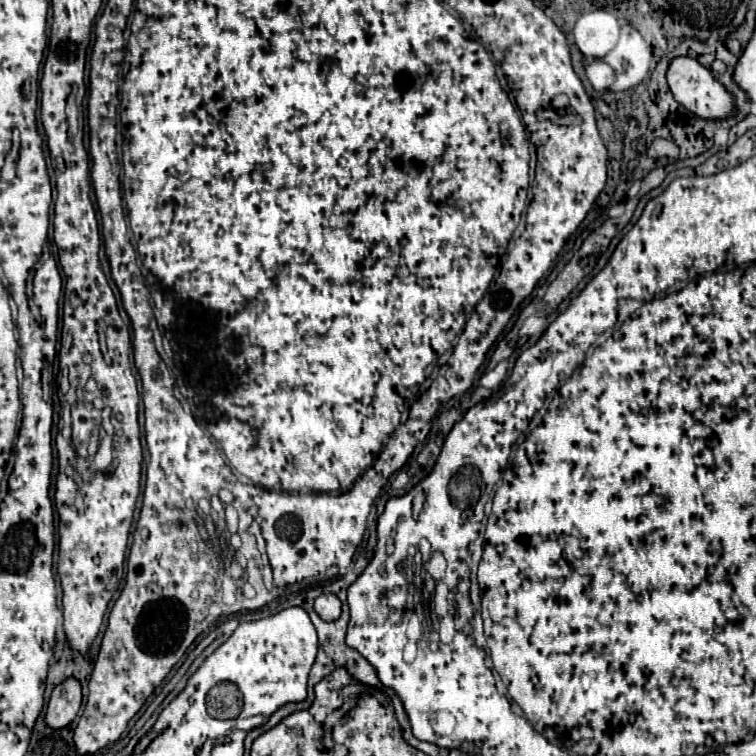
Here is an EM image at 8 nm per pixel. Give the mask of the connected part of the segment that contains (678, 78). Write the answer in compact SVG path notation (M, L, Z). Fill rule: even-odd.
M689 56L673 58L671 64L669 64L669 70L667 70L667 84L673 92L673 98L679 104L683 104L689 112L693 112L695 116L719 120L719 118L731 116L735 112L731 94L711 76L711 70L701 66L695 58L689 58Z

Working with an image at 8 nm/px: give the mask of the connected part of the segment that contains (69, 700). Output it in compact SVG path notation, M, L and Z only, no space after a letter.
M75 676L65 678L55 686L49 706L47 706L47 724L51 728L63 728L77 716L81 708L81 682Z

